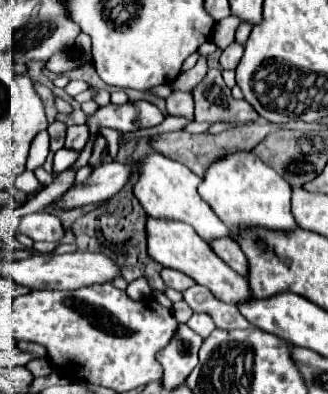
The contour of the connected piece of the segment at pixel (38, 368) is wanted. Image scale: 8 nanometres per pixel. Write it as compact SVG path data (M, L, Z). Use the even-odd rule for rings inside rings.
M33 359L33 361L29 361L27 369L29 369L35 377L39 377L39 375L49 375L49 373L53 371L53 367L51 367L51 363L49 363L47 359Z

